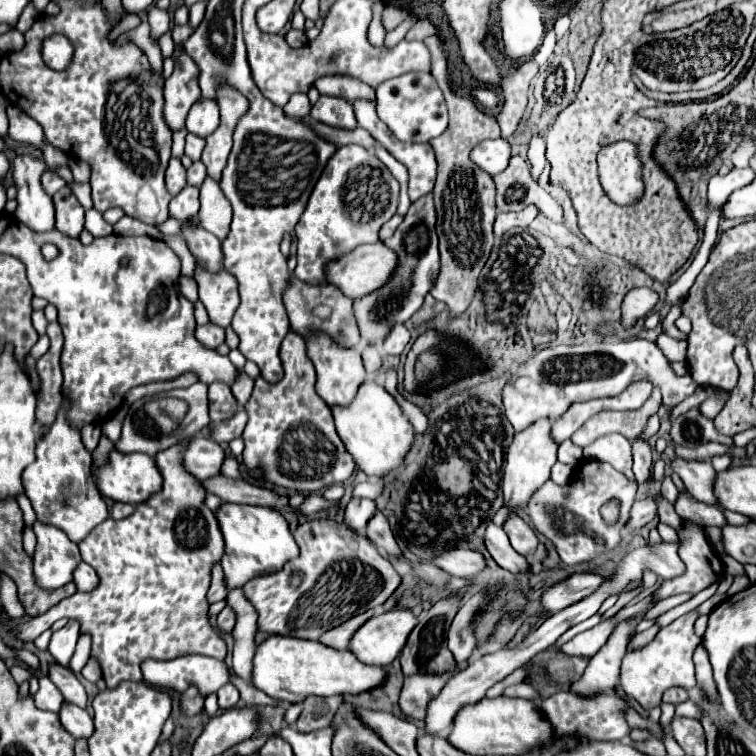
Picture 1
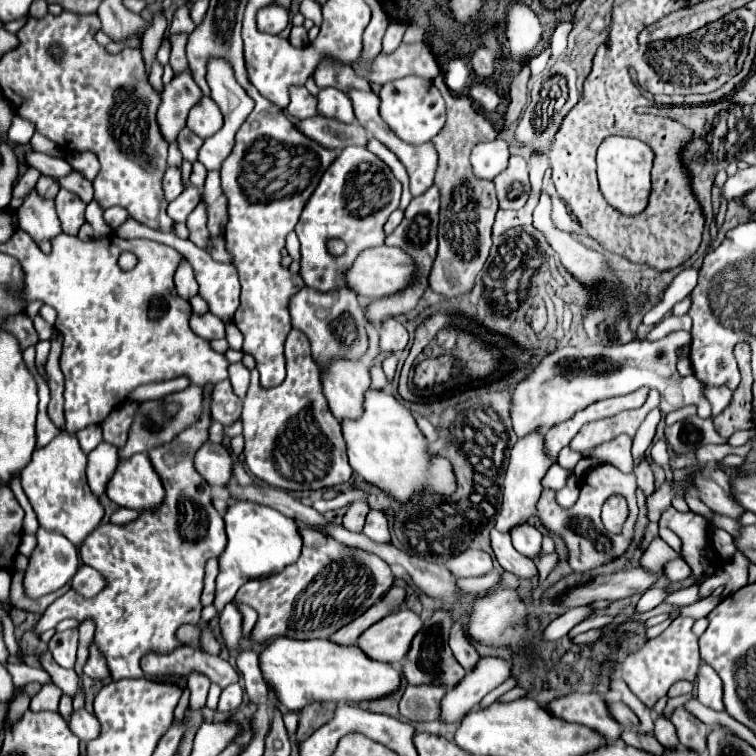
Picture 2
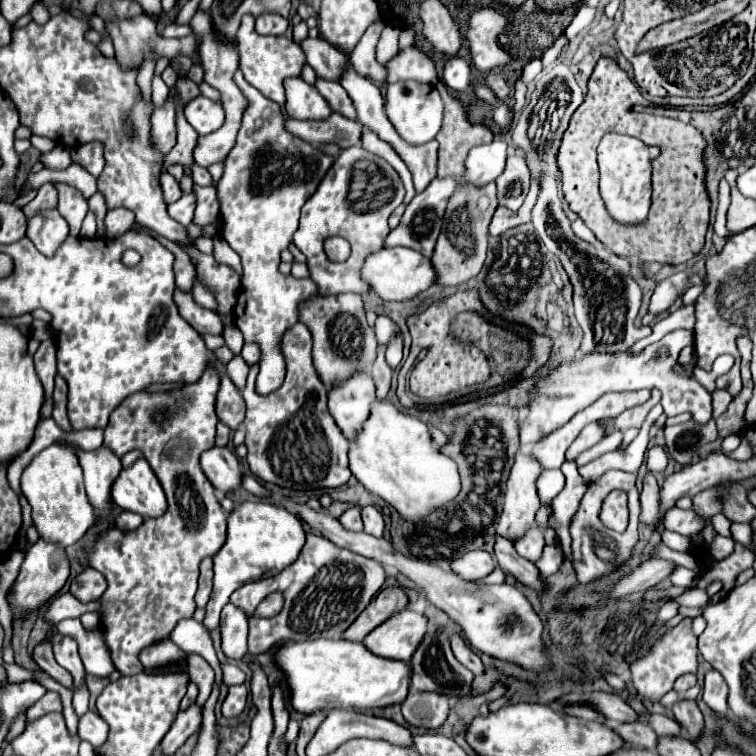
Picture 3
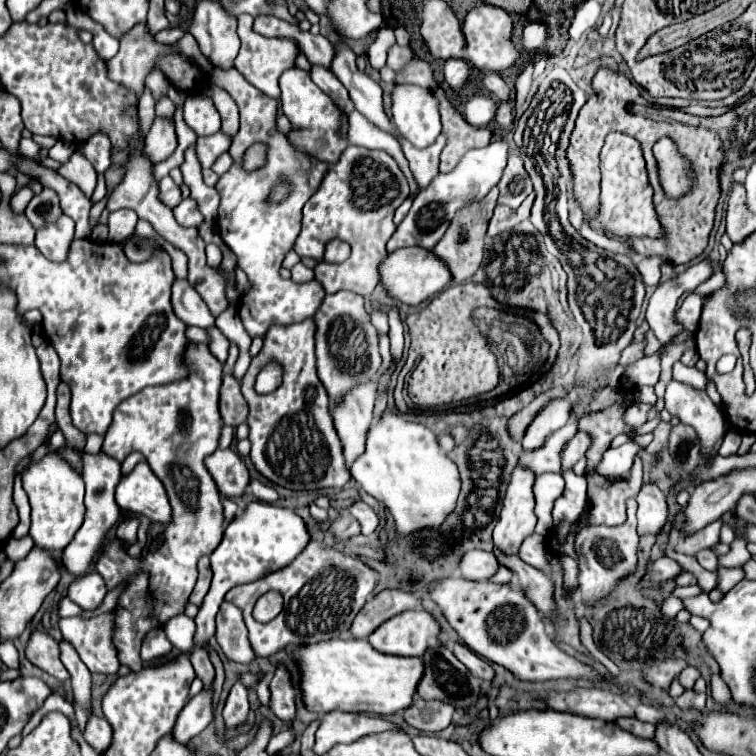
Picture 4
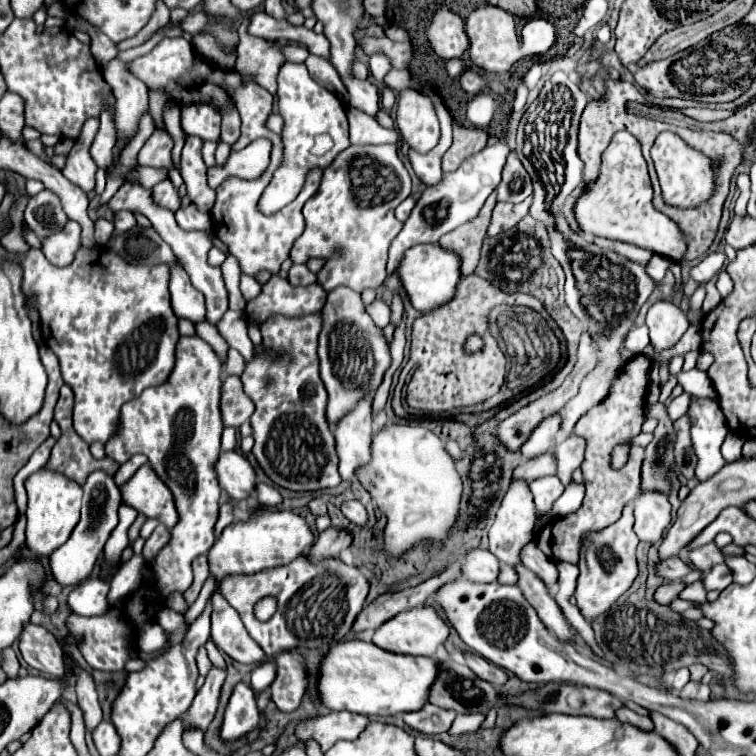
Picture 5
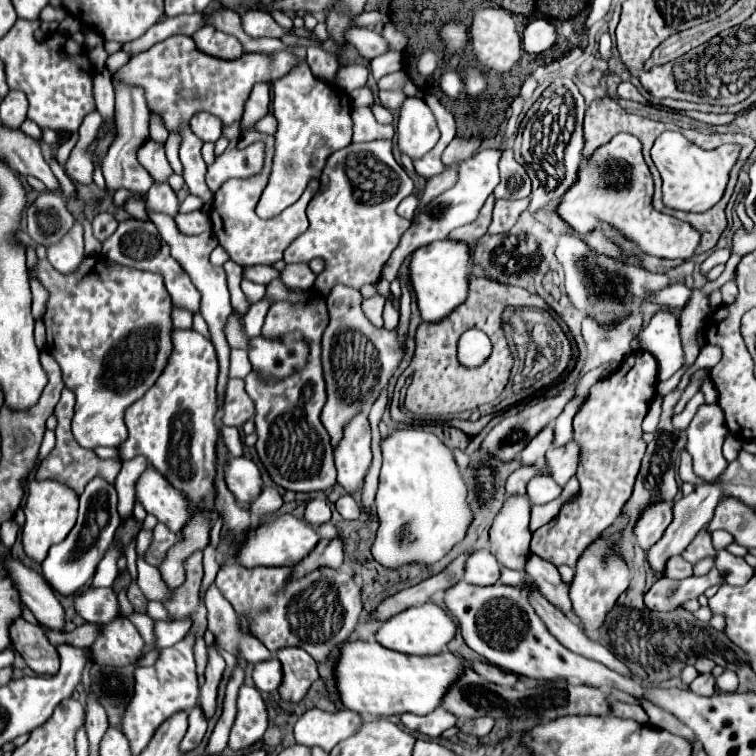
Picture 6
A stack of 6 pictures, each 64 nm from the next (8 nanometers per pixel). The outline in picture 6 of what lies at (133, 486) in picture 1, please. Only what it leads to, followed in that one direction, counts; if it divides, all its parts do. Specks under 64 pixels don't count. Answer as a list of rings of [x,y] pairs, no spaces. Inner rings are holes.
[[[148,466],[136,482],[136,502],[144,506],[148,514],[154,514],[158,522],[166,524],[172,532],[182,530],[188,518],[186,496],[174,490],[160,472]]]

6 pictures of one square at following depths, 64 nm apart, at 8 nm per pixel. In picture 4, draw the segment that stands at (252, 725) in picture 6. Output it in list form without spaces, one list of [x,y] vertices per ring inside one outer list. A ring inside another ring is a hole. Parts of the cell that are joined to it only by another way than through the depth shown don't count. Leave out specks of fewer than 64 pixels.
[[[236,682],[230,690],[230,696],[226,700],[226,706],[224,706],[224,722],[226,722],[226,728],[234,728],[238,724],[242,724],[246,718],[248,718],[248,712],[250,712],[250,704],[248,704],[248,690],[244,684]]]

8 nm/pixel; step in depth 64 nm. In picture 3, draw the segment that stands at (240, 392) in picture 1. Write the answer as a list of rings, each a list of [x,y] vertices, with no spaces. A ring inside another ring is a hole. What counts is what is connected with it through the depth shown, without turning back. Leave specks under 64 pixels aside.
[[[234,358],[236,362],[228,362],[226,364],[226,372],[230,376],[230,380],[234,382],[234,386],[242,392],[244,386],[246,386],[246,378],[248,378],[248,364],[242,362],[242,358]]]

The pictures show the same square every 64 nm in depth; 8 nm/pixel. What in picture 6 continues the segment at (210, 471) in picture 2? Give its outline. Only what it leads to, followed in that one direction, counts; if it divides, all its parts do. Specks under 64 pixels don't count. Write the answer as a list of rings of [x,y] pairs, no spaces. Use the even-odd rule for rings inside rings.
[[[240,456],[240,458],[228,458],[224,464],[224,482],[228,490],[234,494],[234,498],[240,504],[250,504],[260,492],[262,492],[262,478],[258,466]]]

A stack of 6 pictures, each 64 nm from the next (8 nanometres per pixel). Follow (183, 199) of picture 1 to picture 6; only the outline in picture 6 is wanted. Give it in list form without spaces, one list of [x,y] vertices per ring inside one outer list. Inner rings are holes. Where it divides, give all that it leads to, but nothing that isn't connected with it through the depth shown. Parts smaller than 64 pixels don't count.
[[[194,210],[188,214],[178,212],[176,224],[178,224],[178,230],[182,230],[182,234],[202,234],[210,230],[210,218],[204,210]]]

